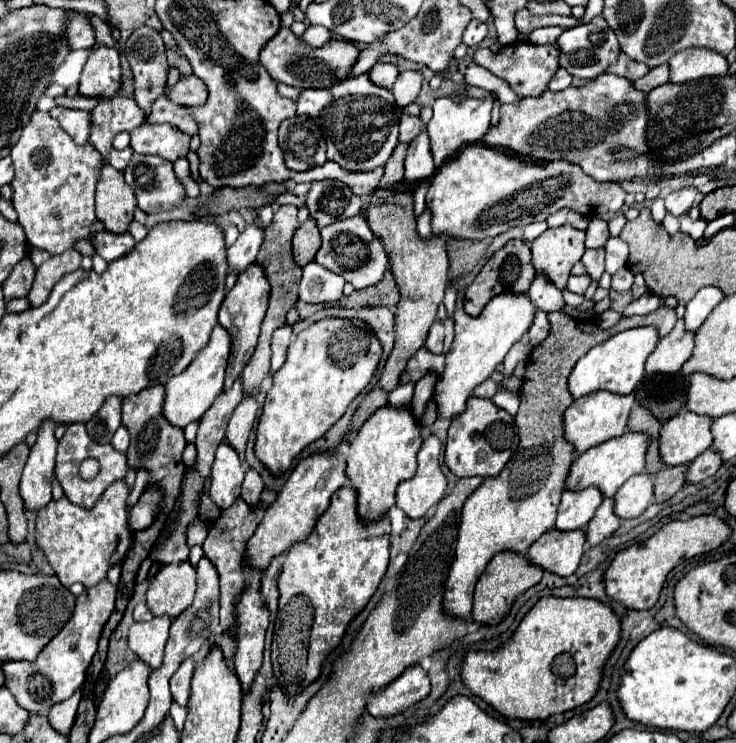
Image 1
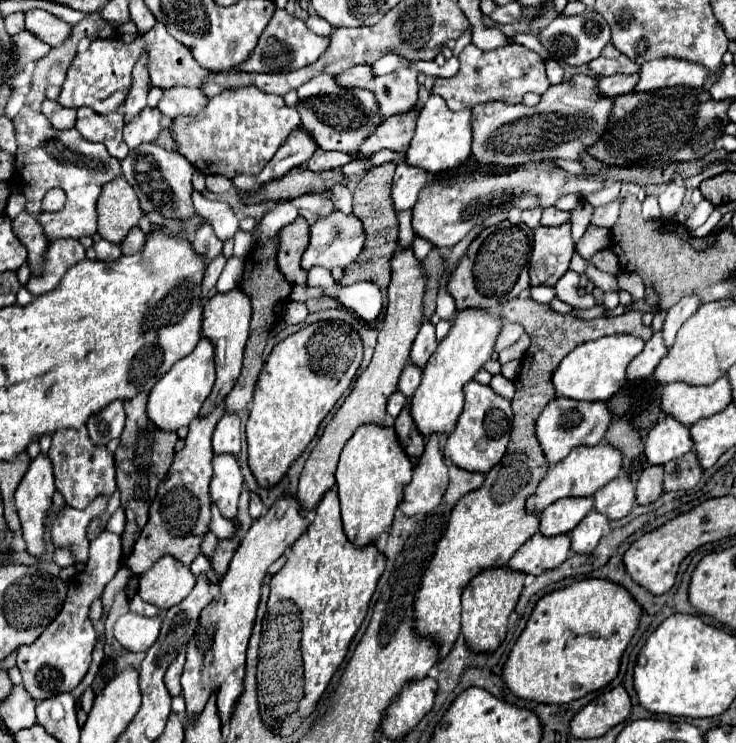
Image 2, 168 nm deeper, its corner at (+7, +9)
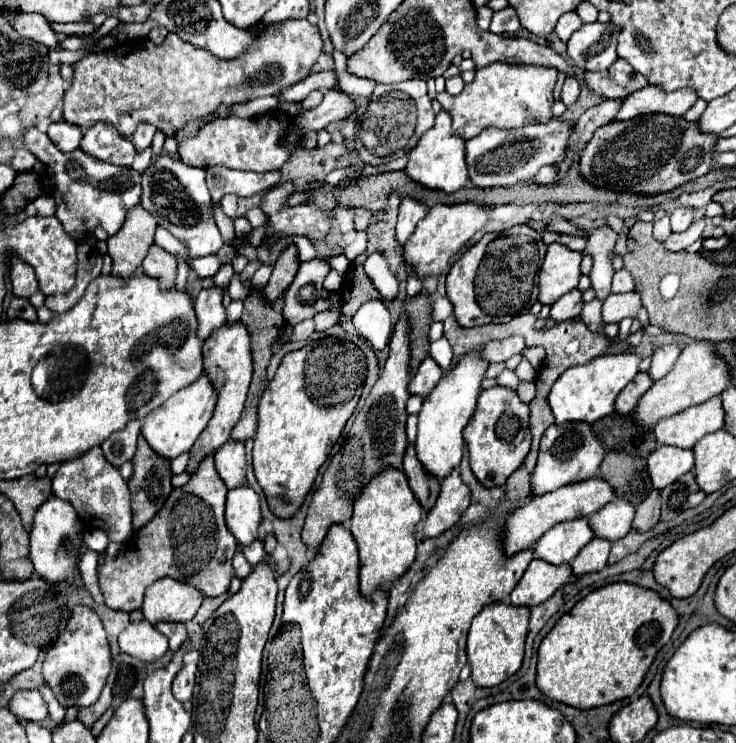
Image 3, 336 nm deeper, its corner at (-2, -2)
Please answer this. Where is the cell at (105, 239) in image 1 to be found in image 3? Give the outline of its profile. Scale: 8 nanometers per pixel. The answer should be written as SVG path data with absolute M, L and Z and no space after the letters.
M152 245L144 263L142 263L142 267L144 267L144 273L148 277L158 279L164 289L174 289L176 271L178 271L178 263L176 263L174 255L170 255L168 251L164 251L158 245Z

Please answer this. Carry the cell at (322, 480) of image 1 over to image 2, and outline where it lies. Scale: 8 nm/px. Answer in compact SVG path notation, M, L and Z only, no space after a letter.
M281 496L267 510L265 516L253 520L251 528L245 532L225 578L219 584L219 594L201 612L199 628L193 640L187 644L187 662L181 676L181 686L187 702L187 714L199 714L209 698L209 692L217 688L217 710L221 722L229 720L229 714L241 694L243 674L245 674L245 650L255 622L255 610L261 596L261 584L267 568L291 546L307 528L307 516L301 512L301 504L295 496Z

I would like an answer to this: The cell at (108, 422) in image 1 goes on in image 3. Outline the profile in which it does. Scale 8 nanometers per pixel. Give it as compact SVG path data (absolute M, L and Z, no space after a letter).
M130 421L126 429L112 433L106 439L106 443L102 443L102 451L108 463L114 467L120 467L122 463L130 461L136 453L138 435L140 435L140 421Z

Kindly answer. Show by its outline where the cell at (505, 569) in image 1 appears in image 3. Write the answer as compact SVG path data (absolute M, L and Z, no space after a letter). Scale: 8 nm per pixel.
M486 605L478 617L474 617L468 633L468 661L472 669L472 681L476 687L494 687L514 675L522 667L524 643L528 633L528 607L514 605Z

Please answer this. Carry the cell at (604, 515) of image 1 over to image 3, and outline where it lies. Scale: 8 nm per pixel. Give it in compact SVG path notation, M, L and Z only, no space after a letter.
M594 537L594 539L578 553L578 559L574 559L574 563L572 563L572 573L574 573L576 577L580 577L580 575L584 575L584 573L592 573L592 571L604 569L606 563L608 563L610 547L612 547L610 541Z

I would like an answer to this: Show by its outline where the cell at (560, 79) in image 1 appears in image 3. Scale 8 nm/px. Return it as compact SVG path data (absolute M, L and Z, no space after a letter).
M574 77L566 79L564 89L562 89L562 103L572 105L572 103L578 101L578 95L580 95L580 83Z

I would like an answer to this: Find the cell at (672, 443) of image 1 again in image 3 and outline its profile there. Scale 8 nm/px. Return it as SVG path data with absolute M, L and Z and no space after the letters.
M660 445L648 457L648 473L654 489L664 489L684 473L692 471L692 467L694 467L694 453L690 449Z

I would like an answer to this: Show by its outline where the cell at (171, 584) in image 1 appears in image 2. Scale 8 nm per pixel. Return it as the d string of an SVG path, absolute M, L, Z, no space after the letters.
M161 556L141 578L139 578L139 596L161 608L169 610L171 606L183 602L195 586L195 576L189 566L181 564L173 556Z

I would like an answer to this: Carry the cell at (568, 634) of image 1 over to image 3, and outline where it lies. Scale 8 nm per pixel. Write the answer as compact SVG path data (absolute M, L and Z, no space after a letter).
M624 581L600 587L586 595L582 601L578 601L574 609L566 613L542 641L538 651L536 685L550 699L578 709L600 707L606 703L614 703L618 699L626 699L642 685L654 657L670 641L676 627L676 609L656 591Z

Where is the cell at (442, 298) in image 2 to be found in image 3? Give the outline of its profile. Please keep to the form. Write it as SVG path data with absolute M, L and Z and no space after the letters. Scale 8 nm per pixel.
M438 297L432 303L432 319L434 321L444 321L448 315L452 315L452 303L448 301L448 297Z

